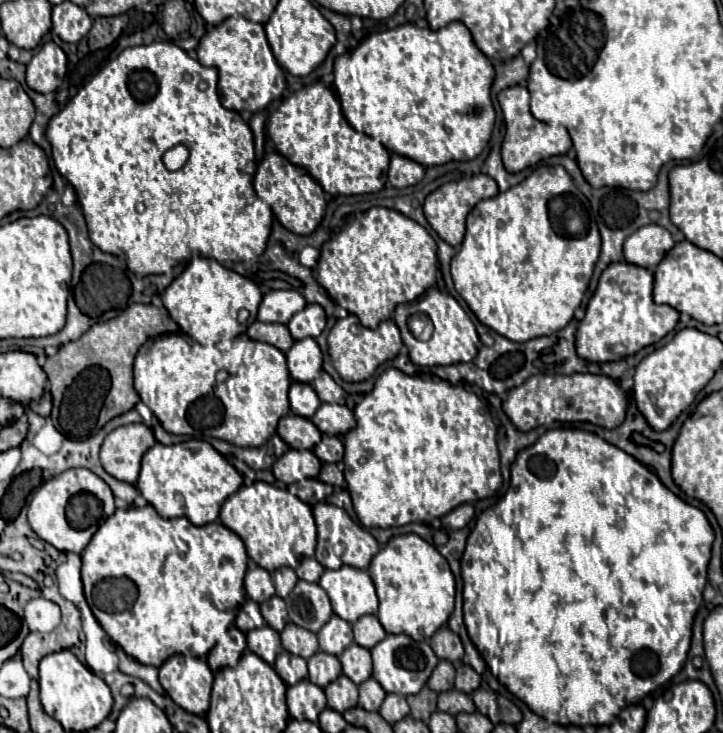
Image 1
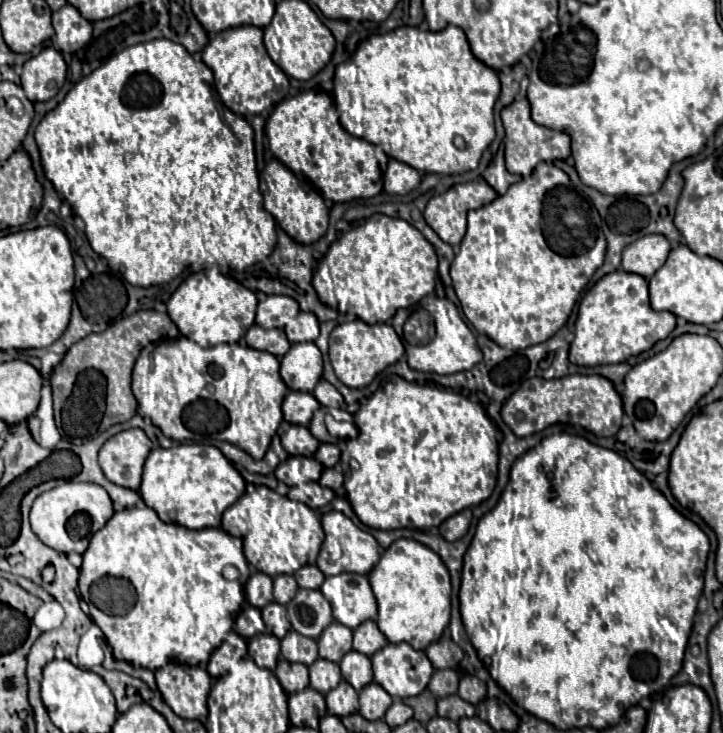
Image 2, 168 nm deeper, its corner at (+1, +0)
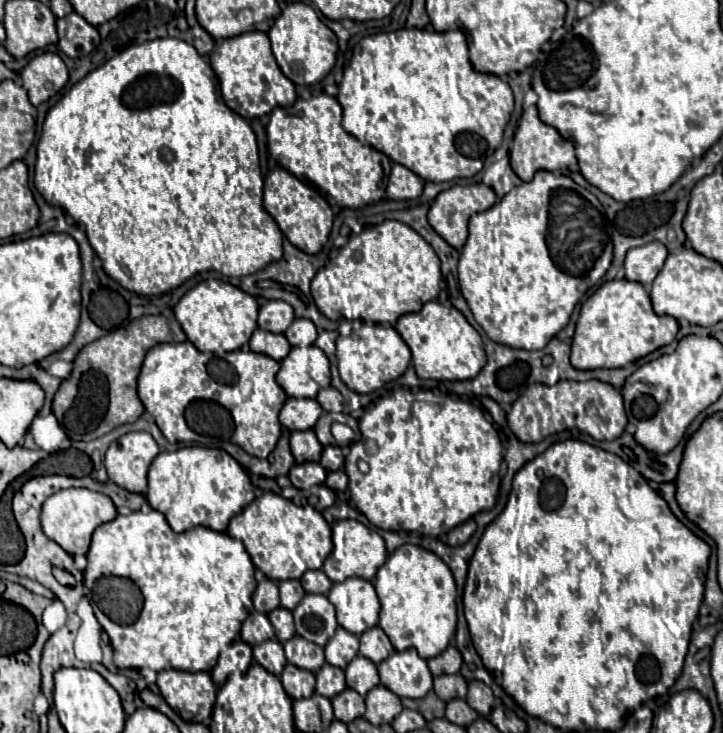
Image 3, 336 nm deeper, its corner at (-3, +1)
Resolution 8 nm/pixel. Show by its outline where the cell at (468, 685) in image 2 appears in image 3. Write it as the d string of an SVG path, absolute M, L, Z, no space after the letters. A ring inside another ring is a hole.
M470 681L466 701L474 711L478 711L480 715L486 717L494 708L496 699L488 685L484 685L482 681Z

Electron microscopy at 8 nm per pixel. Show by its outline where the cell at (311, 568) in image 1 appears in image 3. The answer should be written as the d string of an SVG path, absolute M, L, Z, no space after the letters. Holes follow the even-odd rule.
M312 569L312 571L306 571L302 577L300 577L300 583L302 587L306 589L306 593L322 593L326 595L332 587L332 581L326 577L324 571L320 569Z

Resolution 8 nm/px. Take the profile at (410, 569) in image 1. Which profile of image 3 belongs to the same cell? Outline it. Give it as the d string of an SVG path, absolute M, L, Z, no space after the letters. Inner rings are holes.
M400 545L394 553L390 553L386 563L378 569L372 583L382 603L378 625L390 637L396 651L414 647L418 649L420 657L430 659L442 653L442 649L446 649L446 645L452 641L456 631L456 583L454 583L452 571L436 553L418 545Z

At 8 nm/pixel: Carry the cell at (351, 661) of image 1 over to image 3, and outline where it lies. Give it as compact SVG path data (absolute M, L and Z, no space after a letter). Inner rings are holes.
M356 655L344 669L346 673L346 683L350 689L366 695L372 687L376 687L380 683L380 677L378 677L378 671L376 671L376 665L362 657L362 655Z

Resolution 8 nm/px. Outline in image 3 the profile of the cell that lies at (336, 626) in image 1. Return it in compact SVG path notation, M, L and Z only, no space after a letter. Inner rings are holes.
M338 627L334 637L326 643L324 653L330 665L344 669L358 655L358 637L344 627Z

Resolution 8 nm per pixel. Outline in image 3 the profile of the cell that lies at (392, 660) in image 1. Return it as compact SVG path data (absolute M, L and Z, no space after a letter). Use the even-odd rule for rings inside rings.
M416 649L394 651L380 665L380 683L398 697L424 697L432 689L432 673Z

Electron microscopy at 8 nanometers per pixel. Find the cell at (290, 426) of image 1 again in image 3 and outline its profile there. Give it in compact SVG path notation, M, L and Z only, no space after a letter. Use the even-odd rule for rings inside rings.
M312 429L292 431L290 449L292 449L292 455L294 455L296 463L318 461L318 457L322 455L322 443L318 441L318 437L314 437Z

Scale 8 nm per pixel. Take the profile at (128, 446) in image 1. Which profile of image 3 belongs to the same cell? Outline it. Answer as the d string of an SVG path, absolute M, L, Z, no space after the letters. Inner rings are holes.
M126 433L114 441L104 455L108 477L126 491L144 493L148 487L148 467L158 453L160 449L150 433Z

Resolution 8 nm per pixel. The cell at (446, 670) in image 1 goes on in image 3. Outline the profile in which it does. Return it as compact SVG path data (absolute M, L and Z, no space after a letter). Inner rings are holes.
M460 673L434 677L434 691L442 701L450 701L454 697L466 697L466 679Z

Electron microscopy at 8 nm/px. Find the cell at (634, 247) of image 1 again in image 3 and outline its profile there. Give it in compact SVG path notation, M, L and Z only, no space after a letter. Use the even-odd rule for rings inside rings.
M652 241L650 245L630 249L630 253L626 253L626 261L624 261L626 279L638 281L646 289L650 289L652 281L656 279L658 271L662 269L666 257L668 257L668 249L660 241Z

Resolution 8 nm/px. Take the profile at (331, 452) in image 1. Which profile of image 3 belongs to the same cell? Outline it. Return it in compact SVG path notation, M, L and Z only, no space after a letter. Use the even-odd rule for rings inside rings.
M328 445L328 447L324 447L320 465L322 465L326 471L338 471L338 469L344 465L344 453L342 453L342 449L340 449L338 445Z

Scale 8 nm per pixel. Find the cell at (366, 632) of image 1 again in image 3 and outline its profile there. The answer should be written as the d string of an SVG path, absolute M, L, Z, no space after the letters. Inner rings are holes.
M378 625L360 635L360 655L378 663L378 661L384 661L390 653L394 653L394 647L388 635Z

